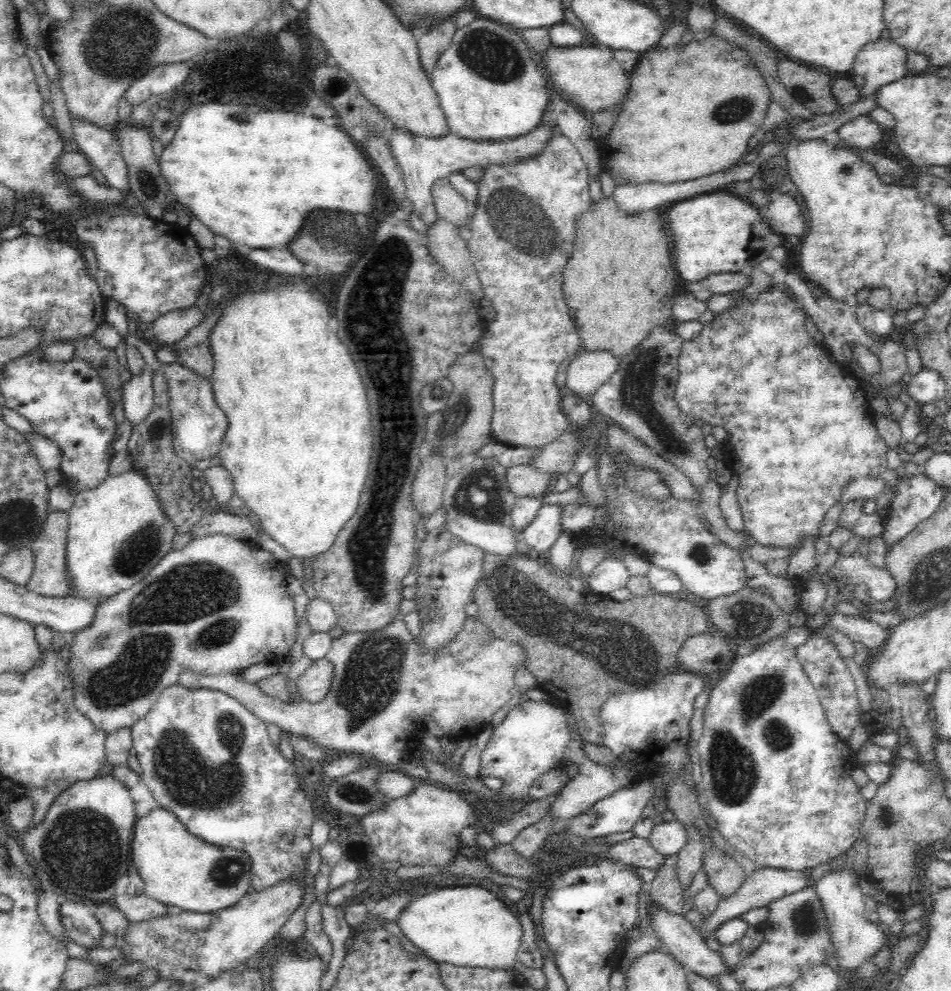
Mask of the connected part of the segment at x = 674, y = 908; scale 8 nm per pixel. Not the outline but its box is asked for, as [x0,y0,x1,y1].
[647,855,689,915]

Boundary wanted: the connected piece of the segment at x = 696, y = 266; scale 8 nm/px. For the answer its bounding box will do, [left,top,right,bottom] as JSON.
[662,192,786,283]

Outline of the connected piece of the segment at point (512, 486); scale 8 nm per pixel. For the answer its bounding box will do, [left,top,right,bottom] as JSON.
[506,464,550,499]

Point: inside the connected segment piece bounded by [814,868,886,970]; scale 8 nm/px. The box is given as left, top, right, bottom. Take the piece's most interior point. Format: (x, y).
(856, 939)

